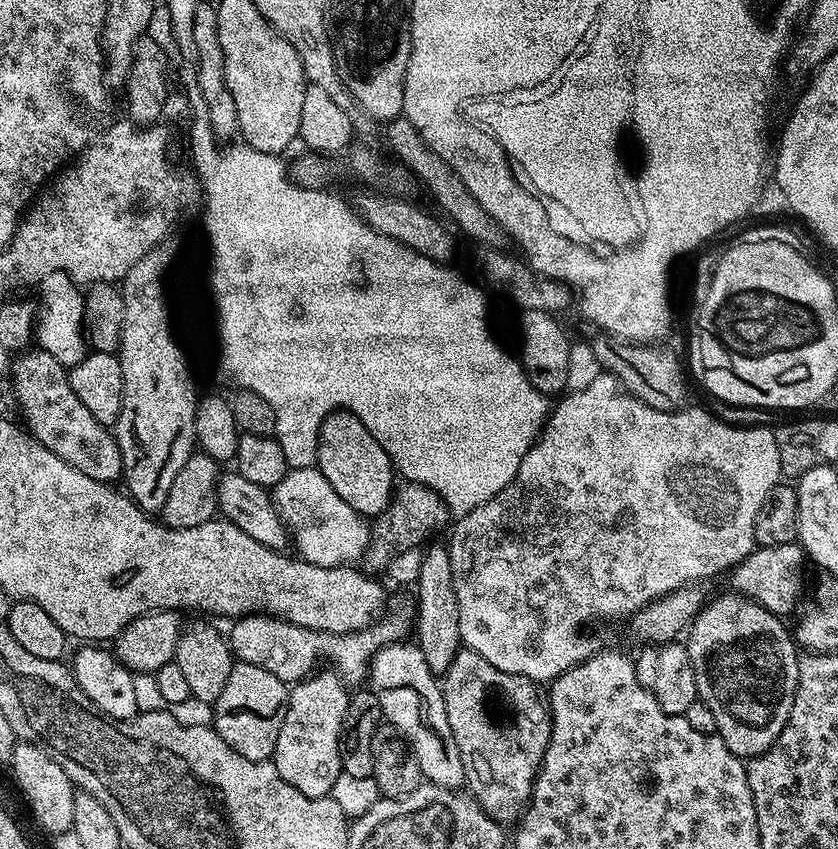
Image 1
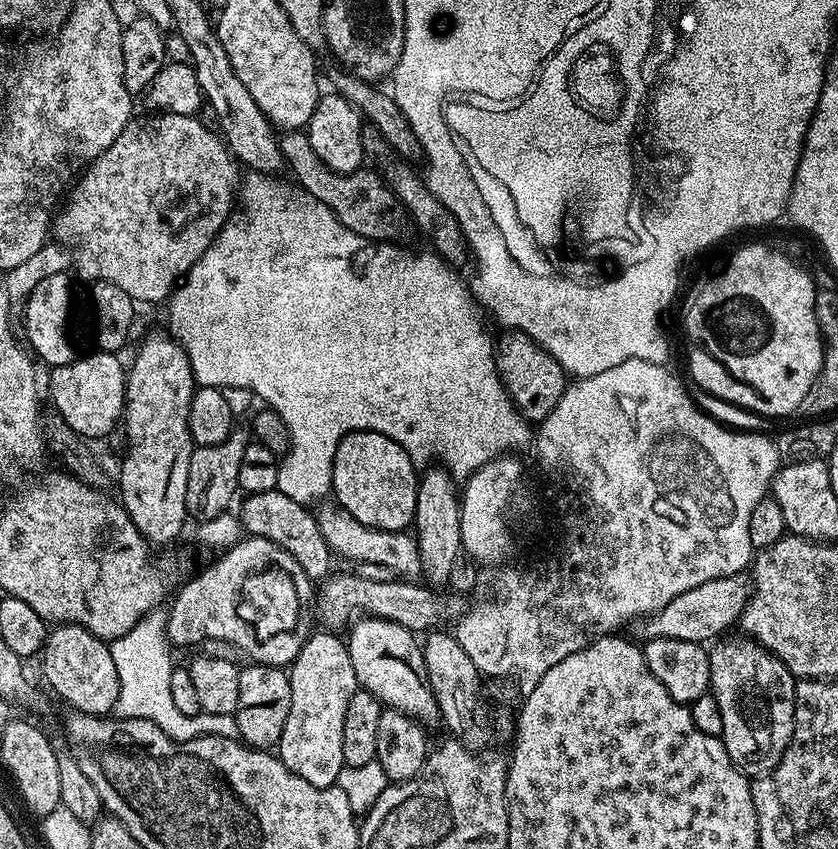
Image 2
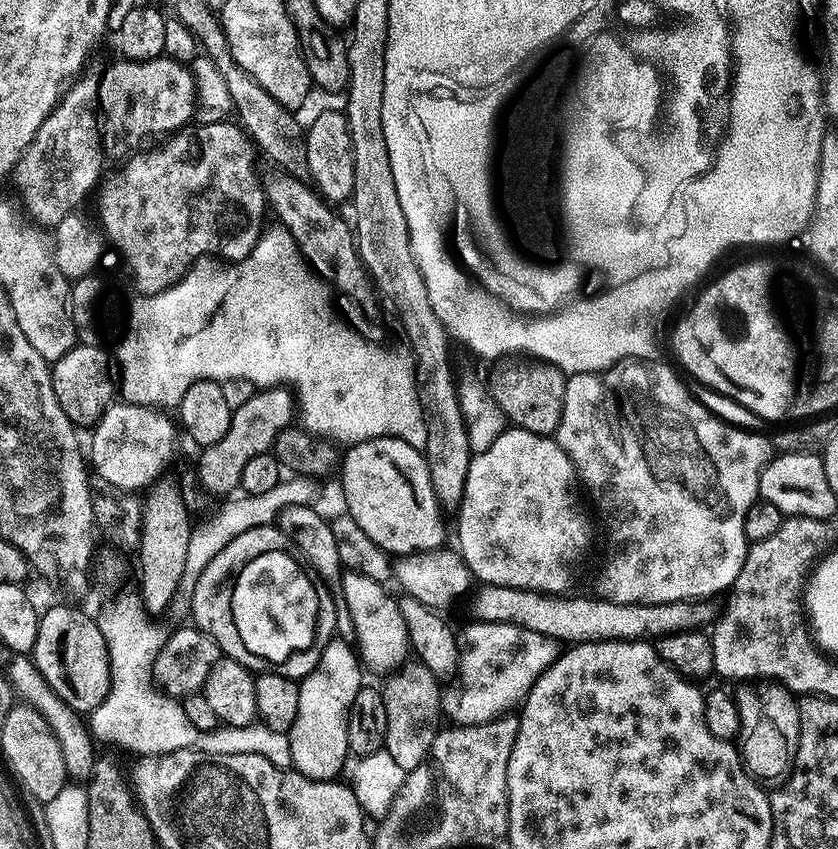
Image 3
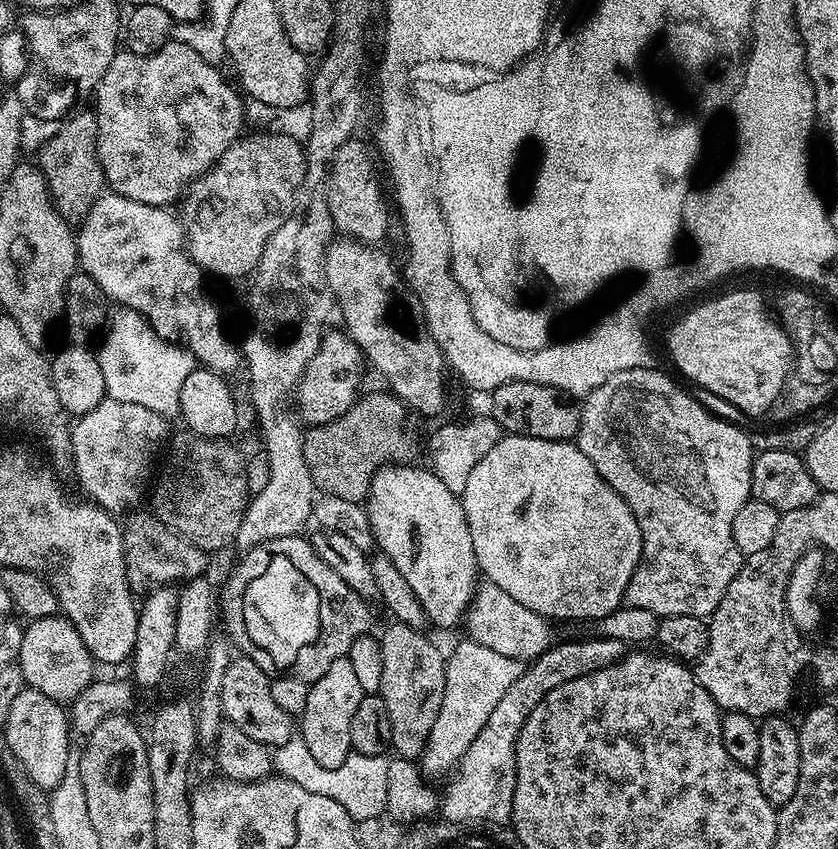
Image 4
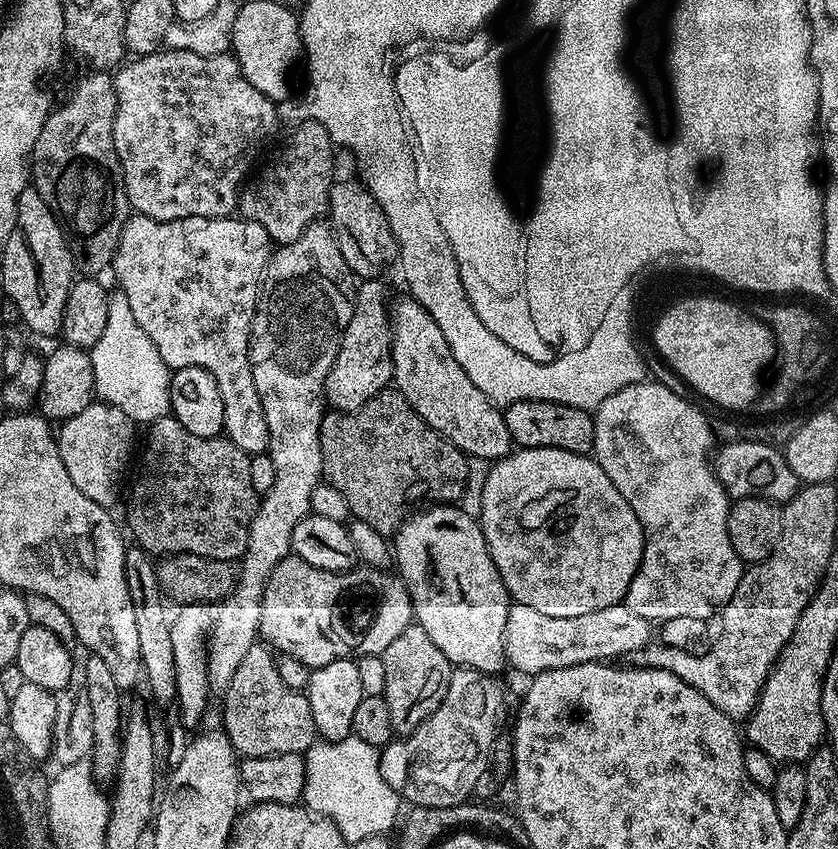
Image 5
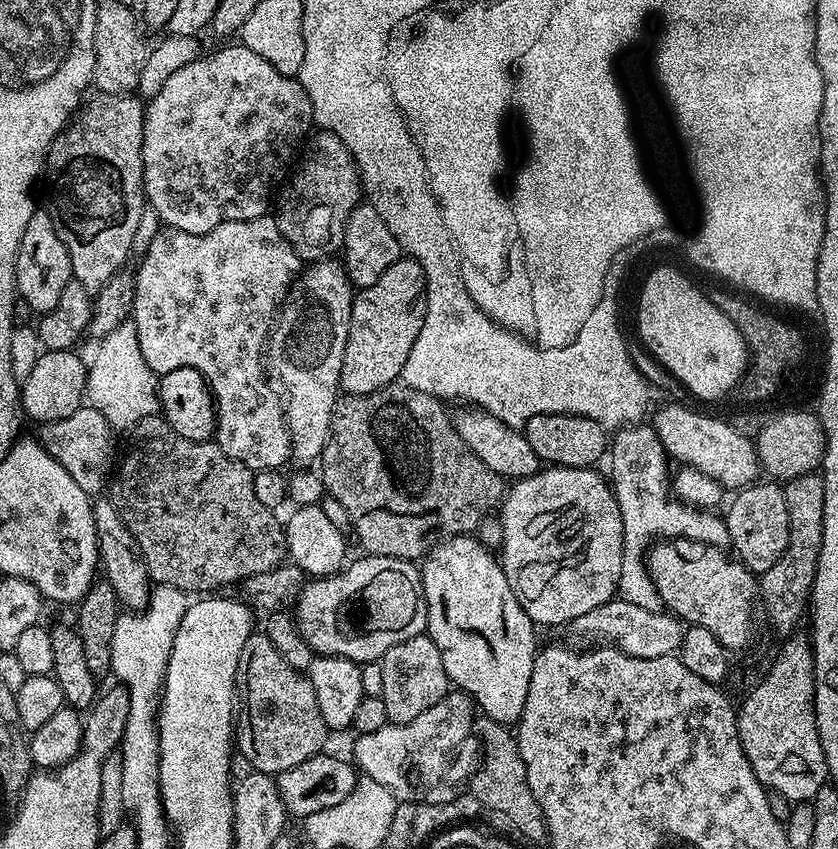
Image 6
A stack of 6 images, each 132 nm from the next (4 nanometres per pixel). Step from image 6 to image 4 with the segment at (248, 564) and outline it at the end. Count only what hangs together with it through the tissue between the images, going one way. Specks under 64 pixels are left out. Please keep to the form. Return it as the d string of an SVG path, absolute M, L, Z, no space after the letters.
M180 430L169 441L168 454L152 488L151 509L157 519L207 554L235 541L250 499L244 456L230 445Z

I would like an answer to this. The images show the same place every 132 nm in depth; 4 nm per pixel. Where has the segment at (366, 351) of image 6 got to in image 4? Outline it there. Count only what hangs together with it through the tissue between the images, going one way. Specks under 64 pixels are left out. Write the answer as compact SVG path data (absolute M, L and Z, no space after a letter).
M329 330L324 333L318 354L314 354L310 366L306 366L304 376L296 385L294 404L298 409L299 419L305 425L325 424L334 422L334 418L342 418L342 414L350 411L356 403L361 391L360 371L366 368L364 354L347 331L339 331Z

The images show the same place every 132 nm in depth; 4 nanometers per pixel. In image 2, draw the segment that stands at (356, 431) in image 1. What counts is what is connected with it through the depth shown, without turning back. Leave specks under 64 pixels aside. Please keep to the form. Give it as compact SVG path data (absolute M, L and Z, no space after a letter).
M351 432L338 442L332 463L331 495L358 522L368 528L387 532L403 532L414 524L418 468L410 454L386 434Z

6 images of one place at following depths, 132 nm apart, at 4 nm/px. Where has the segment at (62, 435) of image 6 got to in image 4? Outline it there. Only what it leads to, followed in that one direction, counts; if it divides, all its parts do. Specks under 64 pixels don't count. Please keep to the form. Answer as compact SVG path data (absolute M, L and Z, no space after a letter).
M107 398L98 402L90 414L79 417L71 425L72 468L84 487L83 495L113 514L121 514L127 508L135 509L144 491L145 496L149 491L154 476L152 463L156 460L160 443L169 439L168 428L169 421L154 414L154 410L146 410L146 406L138 406L138 402L118 402Z

